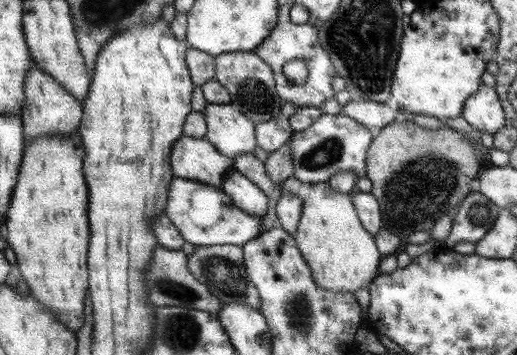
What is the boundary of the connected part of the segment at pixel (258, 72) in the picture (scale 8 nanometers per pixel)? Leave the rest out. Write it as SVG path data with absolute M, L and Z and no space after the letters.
M254 52L219 54L214 57L214 77L229 94L231 104L255 124L269 121L281 109L281 101L275 93L271 68Z

